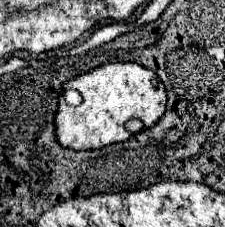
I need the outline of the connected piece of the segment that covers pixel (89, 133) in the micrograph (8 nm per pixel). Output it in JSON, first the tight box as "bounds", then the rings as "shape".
{"bounds":[54,61,166,149],"shape":[[[132,61],[100,65],[68,81],[64,89],[76,89],[82,95],[82,103],[78,107],[60,103],[54,119],[58,143],[68,149],[102,149],[112,143],[122,143],[130,137],[126,121],[140,119],[146,127],[152,127],[166,109],[166,89],[162,81],[154,71]]]}

